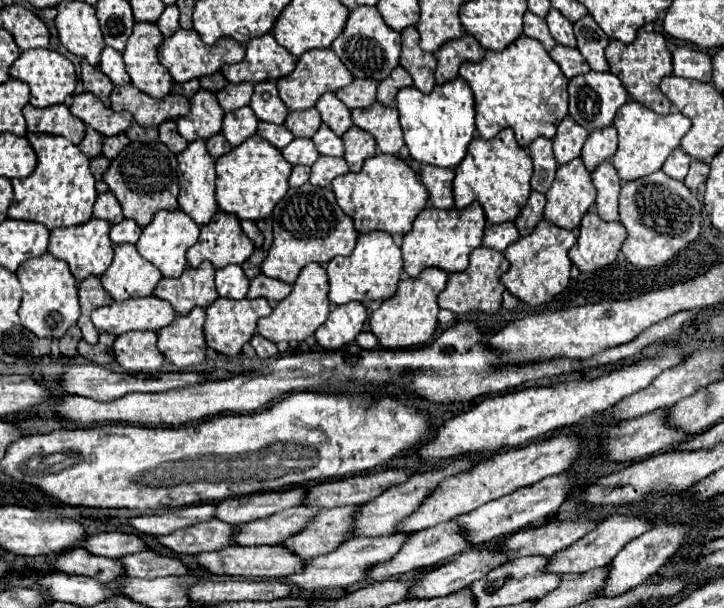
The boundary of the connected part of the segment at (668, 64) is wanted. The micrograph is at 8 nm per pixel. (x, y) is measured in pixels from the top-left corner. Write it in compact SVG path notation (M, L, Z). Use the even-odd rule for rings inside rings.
M640 29L636 35L636 41L632 43L622 43L612 39L608 49L606 49L606 59L610 63L610 73L614 73L626 87L626 91L630 93L630 97L634 101L640 101L642 105L646 105L648 109L666 115L672 107L672 103L668 101L668 97L664 97L664 93L660 91L660 79L664 75L672 73L672 55L666 49L666 39L664 35L656 33L656 31L646 31Z

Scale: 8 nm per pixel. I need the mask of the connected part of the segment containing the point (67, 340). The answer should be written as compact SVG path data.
M72 325L68 329L68 333L60 339L60 353L62 355L76 355L76 345L78 345L80 339L82 339L80 329L76 325Z

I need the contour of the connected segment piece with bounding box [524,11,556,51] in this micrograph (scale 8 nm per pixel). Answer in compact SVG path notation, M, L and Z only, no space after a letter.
M530 11L524 13L524 35L538 39L546 47L546 51L550 51L556 45L556 41L552 39L552 35L548 31L546 21L542 17L534 17Z

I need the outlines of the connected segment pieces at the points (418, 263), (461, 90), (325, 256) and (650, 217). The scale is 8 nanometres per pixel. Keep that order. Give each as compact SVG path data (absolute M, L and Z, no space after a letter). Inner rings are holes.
M472 203L464 209L434 209L426 207L414 219L414 227L410 233L404 235L402 243L402 257L404 257L404 271L410 277L418 277L418 273L426 267L440 267L448 273L464 271L468 267L468 255L472 249L480 247L482 233L486 227L486 215L480 203Z
M462 77L446 81L444 85L436 85L432 93L420 93L416 87L404 87L398 91L396 107L400 111L400 125L412 159L450 169L464 159L468 143L474 139L476 125L474 97L470 85Z
M306 183L304 187L288 189L284 199L276 203L272 219L274 243L262 263L262 273L284 283L292 283L306 263L316 261L324 265L336 255L350 255L356 245L358 231L354 229L352 219L338 207L330 187L312 187Z
M662 169L648 177L626 181L620 189L618 207L618 221L628 231L628 237L622 245L624 257L636 267L654 267L666 263L698 237L700 211L702 207L696 195L682 181L670 179Z

